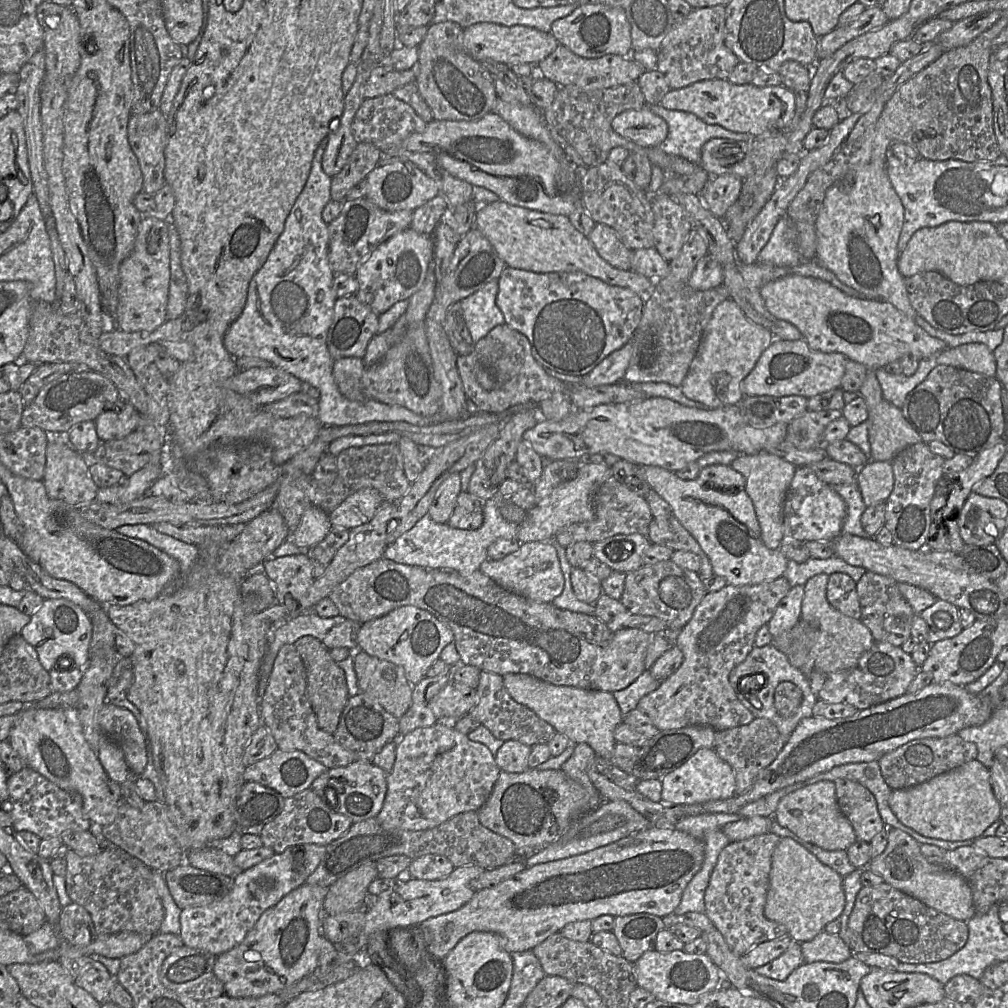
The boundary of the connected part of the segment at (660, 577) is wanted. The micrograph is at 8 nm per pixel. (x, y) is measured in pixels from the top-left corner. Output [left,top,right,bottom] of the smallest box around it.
[619,559,706,630]

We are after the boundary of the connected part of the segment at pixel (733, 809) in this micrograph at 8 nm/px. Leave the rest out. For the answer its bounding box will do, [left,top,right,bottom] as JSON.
[683,682,992,816]

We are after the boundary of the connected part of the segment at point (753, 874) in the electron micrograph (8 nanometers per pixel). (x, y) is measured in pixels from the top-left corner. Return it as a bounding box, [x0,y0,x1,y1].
[704,832,788,957]

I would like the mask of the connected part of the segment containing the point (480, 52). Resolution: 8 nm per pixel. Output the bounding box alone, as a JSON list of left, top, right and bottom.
[462,23,559,66]

